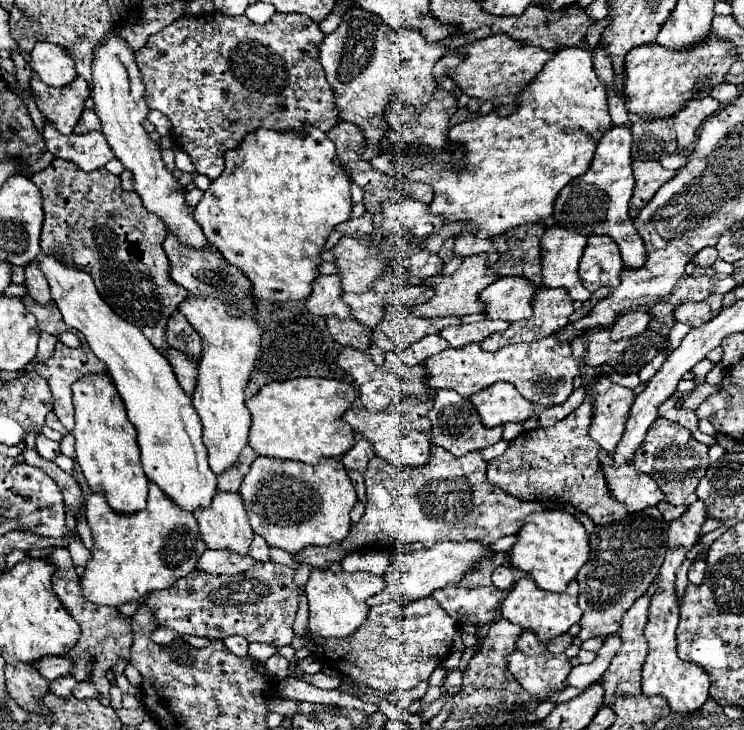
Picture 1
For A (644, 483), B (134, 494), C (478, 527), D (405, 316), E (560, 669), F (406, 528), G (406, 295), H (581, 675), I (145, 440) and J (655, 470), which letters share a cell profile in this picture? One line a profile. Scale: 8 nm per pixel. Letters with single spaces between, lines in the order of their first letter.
A
B
C F
D
E
G
H
I
J

